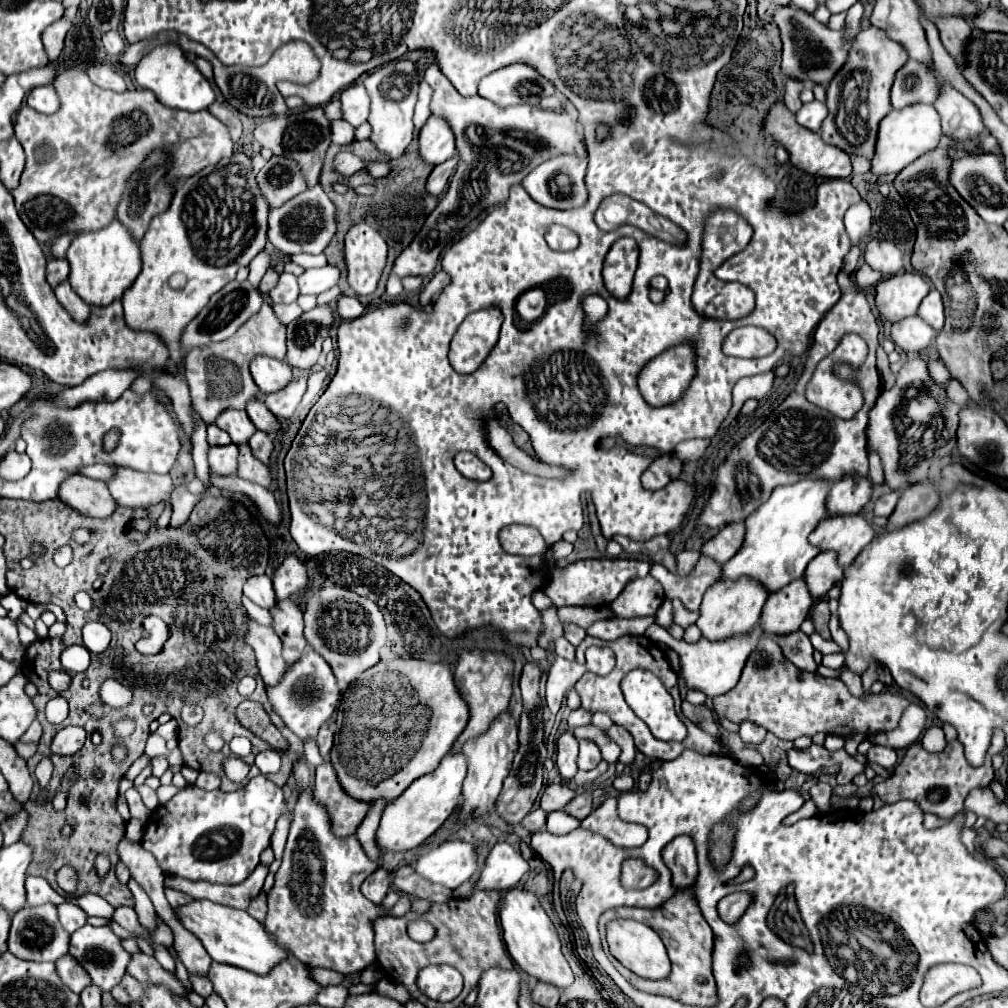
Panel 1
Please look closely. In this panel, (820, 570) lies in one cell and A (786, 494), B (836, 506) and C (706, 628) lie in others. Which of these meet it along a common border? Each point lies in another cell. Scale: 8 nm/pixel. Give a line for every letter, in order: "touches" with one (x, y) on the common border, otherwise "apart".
A: touches (809, 563)
B: apart
C: apart

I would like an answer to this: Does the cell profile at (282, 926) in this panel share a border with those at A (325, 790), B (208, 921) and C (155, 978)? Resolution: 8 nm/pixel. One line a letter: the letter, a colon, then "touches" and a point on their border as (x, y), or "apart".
A: touches (328, 817)
B: touches (275, 940)
C: apart

